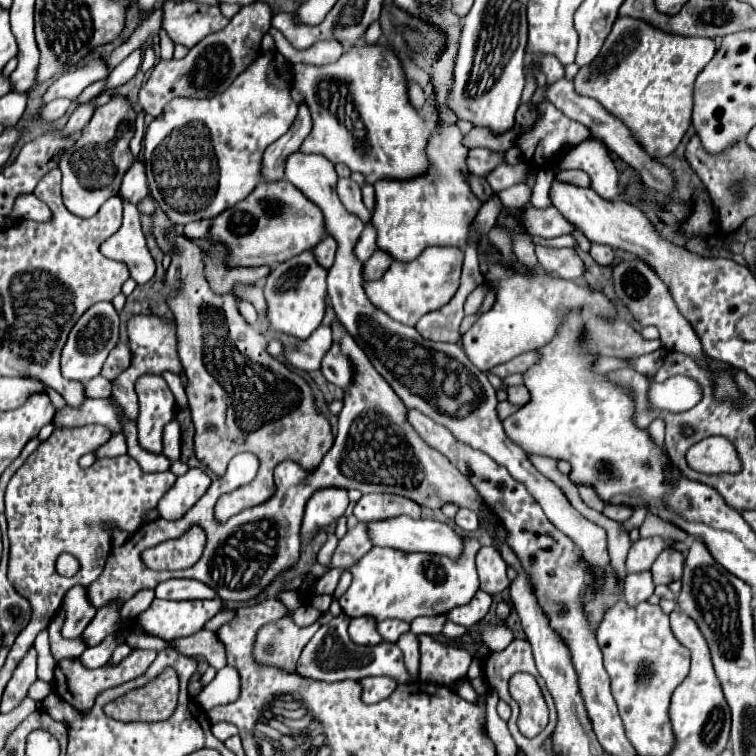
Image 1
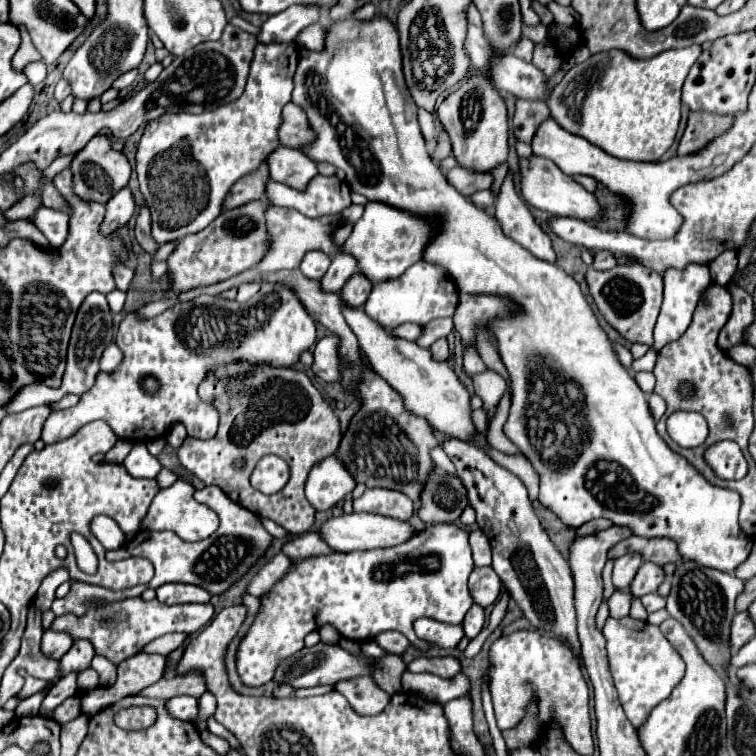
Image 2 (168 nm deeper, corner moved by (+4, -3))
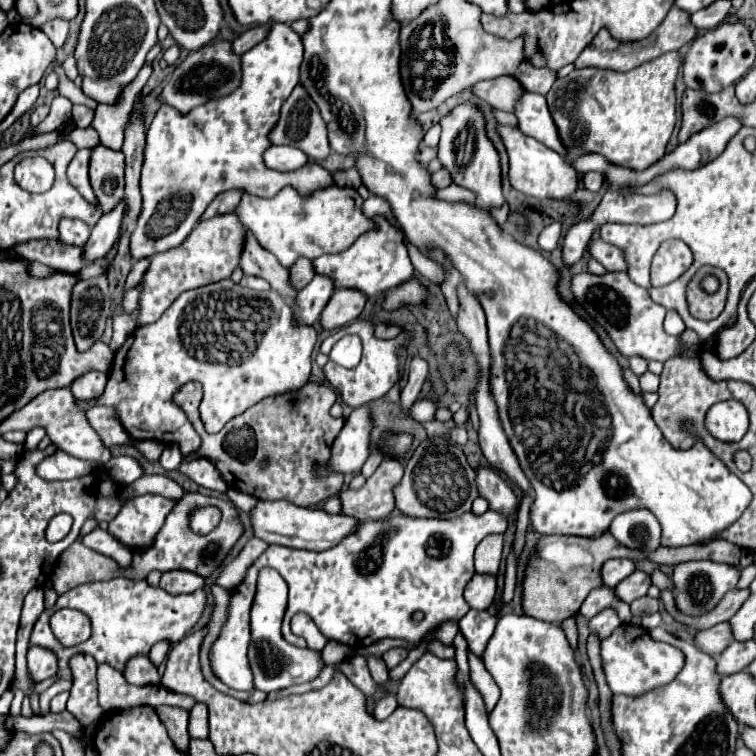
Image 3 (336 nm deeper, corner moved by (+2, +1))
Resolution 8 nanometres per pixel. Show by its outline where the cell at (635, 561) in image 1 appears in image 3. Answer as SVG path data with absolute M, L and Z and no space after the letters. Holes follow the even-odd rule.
M622 558L622 560L608 560L604 566L602 566L602 578L604 578L604 584L614 588L618 582L622 582L626 576L630 576L632 572L636 570L634 562L628 560L628 558Z

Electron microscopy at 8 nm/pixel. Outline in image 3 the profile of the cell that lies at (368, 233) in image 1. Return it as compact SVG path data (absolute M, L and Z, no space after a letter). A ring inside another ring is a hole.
M314 276L314 280L298 292L298 298L296 298L298 310L294 310L296 322L314 324L320 318L324 306L328 304L332 292L334 292L332 280L328 280L328 276Z

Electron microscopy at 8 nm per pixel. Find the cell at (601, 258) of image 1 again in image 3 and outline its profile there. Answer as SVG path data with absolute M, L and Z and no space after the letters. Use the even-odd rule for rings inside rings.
M600 238L592 240L590 242L590 254L592 258L596 258L608 272L618 272L618 270L626 270L626 262L624 262L624 256L622 252L608 244L608 242L602 242Z

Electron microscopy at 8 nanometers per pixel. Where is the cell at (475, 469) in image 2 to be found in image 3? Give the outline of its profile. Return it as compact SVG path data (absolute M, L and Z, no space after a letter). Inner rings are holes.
M478 464L476 486L478 486L478 494L488 500L490 510L500 512L506 518L512 518L518 512L516 492L508 484L508 480L504 480L504 474L496 472L496 468Z

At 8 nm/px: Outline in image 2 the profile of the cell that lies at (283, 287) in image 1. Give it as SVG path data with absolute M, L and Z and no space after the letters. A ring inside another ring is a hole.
M262 284L262 290L244 304L226 300L222 296L200 294L188 302L174 304L172 308L164 310L160 316L150 320L138 320L136 314L126 314L116 336L116 346L122 350L124 356L120 366L112 372L100 372L94 388L82 394L76 406L62 412L52 412L44 422L40 438L44 440L44 444L54 444L58 440L64 440L66 436L72 436L78 428L82 428L92 420L104 420L118 438L128 442L148 442L154 438L162 438L178 422L186 426L188 436L210 438L216 434L218 412L212 410L210 404L198 398L196 388L206 380L206 376L210 376L210 372L216 366L232 362L250 362L250 364L270 364L274 368L292 368L298 364L300 354L310 350L314 342L316 342L314 320L306 316L306 310L302 308L302 304L298 304L294 292L278 288L278 284ZM148 376L158 380L156 394L148 394L142 386Z

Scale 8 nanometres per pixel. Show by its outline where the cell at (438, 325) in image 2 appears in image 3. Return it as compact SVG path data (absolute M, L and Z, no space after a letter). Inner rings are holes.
M356 320L352 322L350 326L342 326L340 330L336 330L334 334L330 334L322 346L320 346L320 352L322 354L330 354L332 346L346 334L358 334L360 340L362 340L362 346L364 346L364 352L362 352L362 360L356 368L350 368L346 370L344 366L338 366L334 362L328 362L324 366L324 376L326 380L330 382L330 386L340 394L342 402L352 406L352 408L360 408L376 398L382 398L398 380L400 380L400 370L398 370L398 350L400 348L408 348L408 344L412 342L412 332L402 332L398 338L394 340L380 340L374 336L374 326L372 322L366 322L366 320Z

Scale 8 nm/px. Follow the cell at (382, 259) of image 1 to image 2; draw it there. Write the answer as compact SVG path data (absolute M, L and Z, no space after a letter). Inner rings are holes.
M354 274L346 284L344 288L340 290L340 300L348 306L348 308L362 308L368 300L368 294L372 290L372 284L370 280L366 280L364 276L358 276Z

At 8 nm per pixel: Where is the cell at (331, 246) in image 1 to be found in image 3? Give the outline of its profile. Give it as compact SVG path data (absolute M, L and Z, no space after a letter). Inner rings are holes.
M296 260L296 264L290 268L290 278L292 278L292 284L296 288L304 288L312 278L316 276L316 272L312 272L312 260Z

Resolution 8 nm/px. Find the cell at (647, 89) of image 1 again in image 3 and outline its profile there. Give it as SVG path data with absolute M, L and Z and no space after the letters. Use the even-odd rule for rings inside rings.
M668 52L630 72L576 68L566 78L558 78L546 100L570 156L598 152L610 162L634 170L658 162L666 154L666 144L676 126L674 84L682 60L680 52Z

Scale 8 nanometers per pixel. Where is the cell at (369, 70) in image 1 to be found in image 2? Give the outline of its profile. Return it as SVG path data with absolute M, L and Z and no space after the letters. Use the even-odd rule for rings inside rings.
M374 16L368 22L352 20L352 18L334 22L330 26L330 30L326 32L324 48L320 52L312 52L312 50L302 50L300 52L300 62L298 62L298 68L296 68L296 74L294 74L292 102L298 104L300 108L304 108L304 112L308 114L308 120L310 120L314 132L318 132L318 140L314 140L314 144L310 144L310 148L306 148L306 154L312 160L324 160L324 162L344 170L348 186L352 188L352 192L358 192L358 194L366 196L370 202L382 202L382 204L388 204L392 208L410 212L410 214L420 216L420 218L438 220L438 228L436 228L434 236L430 238L430 242L426 244L422 260L426 260L430 264L440 264L442 268L446 268L450 278L454 280L458 292L472 294L472 296L478 296L478 294L502 296L502 298L508 298L516 306L516 312L510 312L510 314L506 314L502 318L494 318L488 328L490 328L490 332L492 332L492 336L494 336L494 340L498 344L498 354L500 354L500 358L502 358L502 362L504 362L504 366L508 370L508 376L510 376L510 414L508 414L508 420L504 424L504 434L518 446L518 450L526 456L526 460L538 472L538 476L540 476L538 502L542 506L546 506L548 510L552 510L562 520L562 524L568 526L568 528L580 528L582 524L586 524L590 520L608 518L614 524L628 526L638 536L644 536L644 538L664 536L664 538L674 540L678 544L678 552L682 554L682 558L694 560L700 566L732 572L738 564L742 564L748 558L750 550L752 550L752 540L742 536L742 530L740 530L740 524L738 524L738 512L740 512L740 502L742 502L740 494L730 490L730 488L712 486L702 474L698 474L698 470L686 458L678 456L676 452L672 452L666 446L666 442L656 432L656 420L650 414L650 408L646 404L644 392L640 390L636 380L628 374L628 370L620 364L620 360L618 360L618 356L616 356L616 352L614 352L606 332L600 328L594 312L590 310L586 298L582 296L578 282L572 276L568 276L562 268L558 268L556 264L550 264L550 262L544 262L544 260L540 260L536 256L530 256L530 252L526 248L522 248L520 244L516 244L514 240L504 236L498 220L494 216L490 216L486 210L474 206L454 186L450 186L446 176L440 172L440 166L432 162L432 158L430 158L430 154L428 154L428 150L424 146L424 138L422 138L420 126L418 126L418 108L416 108L414 100L410 100L410 92L408 92L408 88L404 84L402 58L400 58L400 44L398 44L398 30L396 30L396 26L388 18L384 18L384 16ZM560 374L566 376L568 380L574 380L576 388L568 388L566 384L560 384Z

